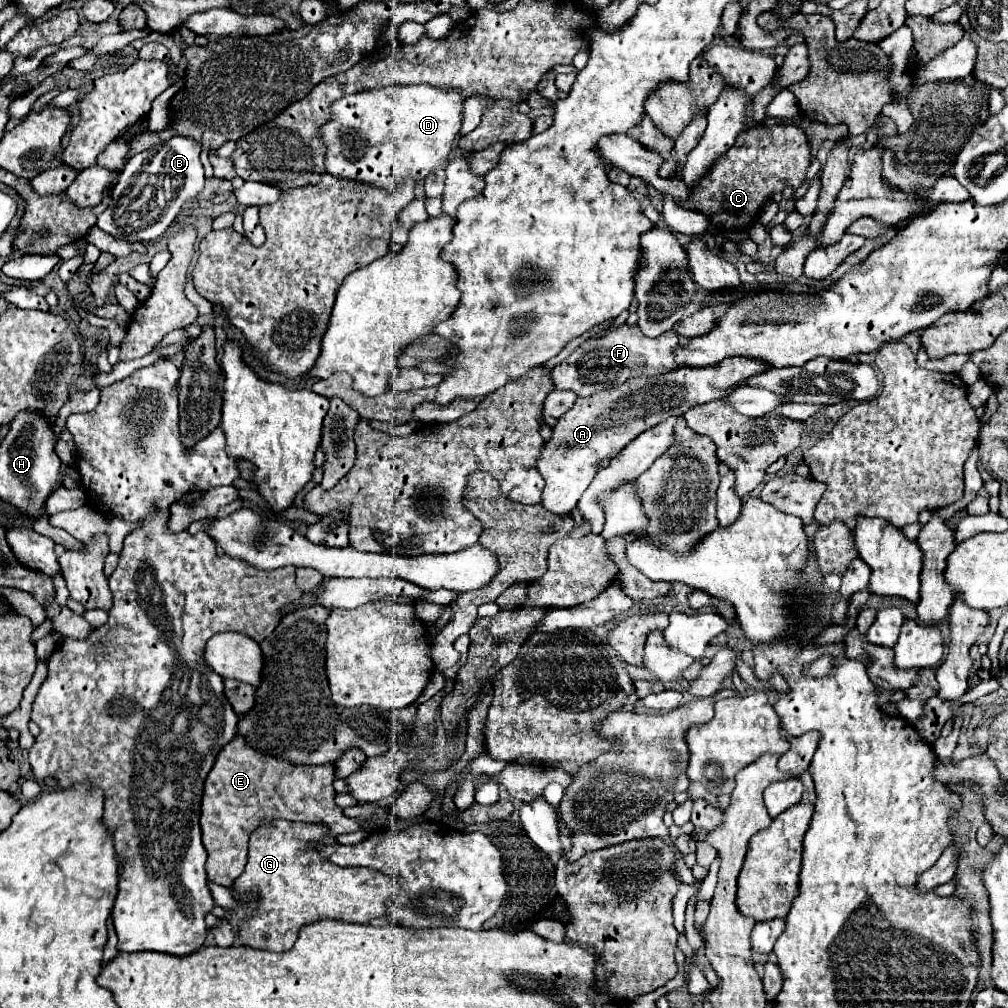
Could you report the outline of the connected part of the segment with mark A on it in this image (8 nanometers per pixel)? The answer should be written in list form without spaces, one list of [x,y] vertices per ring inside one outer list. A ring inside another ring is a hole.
[[[726,357],[722,363],[712,367],[682,367],[658,377],[640,375],[590,397],[578,397],[576,405],[558,419],[550,441],[546,441],[536,461],[536,467],[546,481],[540,505],[554,515],[570,513],[582,493],[590,487],[598,469],[610,463],[618,451],[622,451],[622,447],[642,431],[666,421],[668,417],[682,417],[694,405],[722,399],[730,387],[744,385],[750,375],[762,371],[766,371],[766,367],[756,359]]]

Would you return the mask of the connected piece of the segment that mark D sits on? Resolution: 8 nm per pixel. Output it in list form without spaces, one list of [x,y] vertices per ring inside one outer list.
[[[388,85],[382,89],[368,89],[344,95],[330,105],[332,119],[320,127],[320,137],[326,147],[324,165],[332,175],[344,179],[362,179],[374,183],[376,187],[398,189],[404,177],[414,177],[416,181],[426,179],[436,167],[446,167],[452,143],[462,127],[462,111],[466,97],[458,89],[442,89],[434,85]]]

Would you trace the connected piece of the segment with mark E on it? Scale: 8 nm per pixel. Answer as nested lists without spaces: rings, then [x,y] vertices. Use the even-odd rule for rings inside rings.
[[[234,737],[230,745],[226,745],[220,753],[218,759],[206,777],[206,787],[204,787],[204,797],[202,797],[202,815],[200,815],[200,827],[202,827],[202,843],[208,851],[208,861],[206,861],[206,873],[208,879],[230,887],[234,879],[244,871],[246,865],[246,851],[248,851],[248,837],[250,833],[266,819],[288,819],[288,821],[306,821],[306,823],[326,823],[330,827],[330,837],[324,841],[324,845],[334,843],[336,835],[342,833],[354,833],[370,827],[362,827],[360,819],[350,819],[342,813],[342,809],[334,803],[334,769],[332,765],[318,765],[318,767],[294,767],[282,759],[262,759],[256,751],[250,751],[242,739]]]

